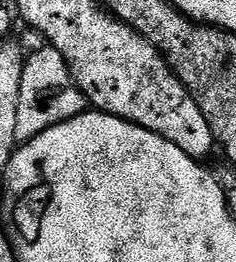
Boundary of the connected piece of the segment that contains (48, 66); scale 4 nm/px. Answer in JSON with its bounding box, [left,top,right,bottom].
[16,46,87,145]

